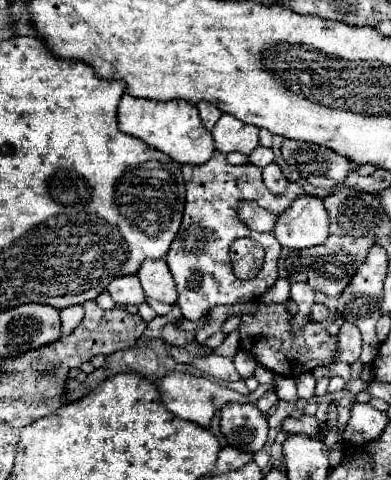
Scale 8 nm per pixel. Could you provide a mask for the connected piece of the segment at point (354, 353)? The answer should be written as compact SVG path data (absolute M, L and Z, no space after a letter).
M343 323L339 331L339 357L337 361L345 361L349 365L359 361L361 355L361 333L351 323Z

